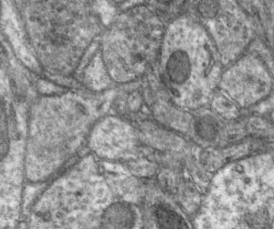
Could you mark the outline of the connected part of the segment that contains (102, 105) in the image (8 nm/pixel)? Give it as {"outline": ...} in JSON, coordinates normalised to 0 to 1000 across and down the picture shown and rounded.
{"outline":[[[431,371],[361,406],[285,406],[241,393],[208,415],[146,415],[113,454],[102,515],[88,764],[99,795],[168,790],[303,642],[336,550],[409,493],[412,445],[445,415]]]}

